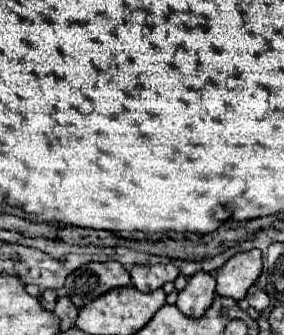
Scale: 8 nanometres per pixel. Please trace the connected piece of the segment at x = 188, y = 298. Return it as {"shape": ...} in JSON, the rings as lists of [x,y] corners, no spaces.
{"shape":[[[196,272],[186,288],[178,294],[178,310],[190,318],[202,318],[202,314],[210,308],[216,292],[214,292],[214,276],[206,272]]]}

